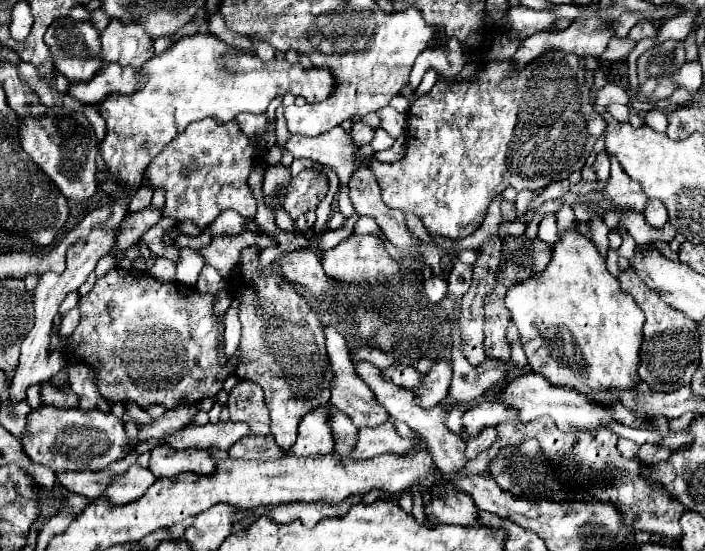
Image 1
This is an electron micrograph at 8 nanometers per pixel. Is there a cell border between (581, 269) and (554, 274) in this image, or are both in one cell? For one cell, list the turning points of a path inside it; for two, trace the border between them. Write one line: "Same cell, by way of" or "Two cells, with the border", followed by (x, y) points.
Same cell, by way of (568, 275)

